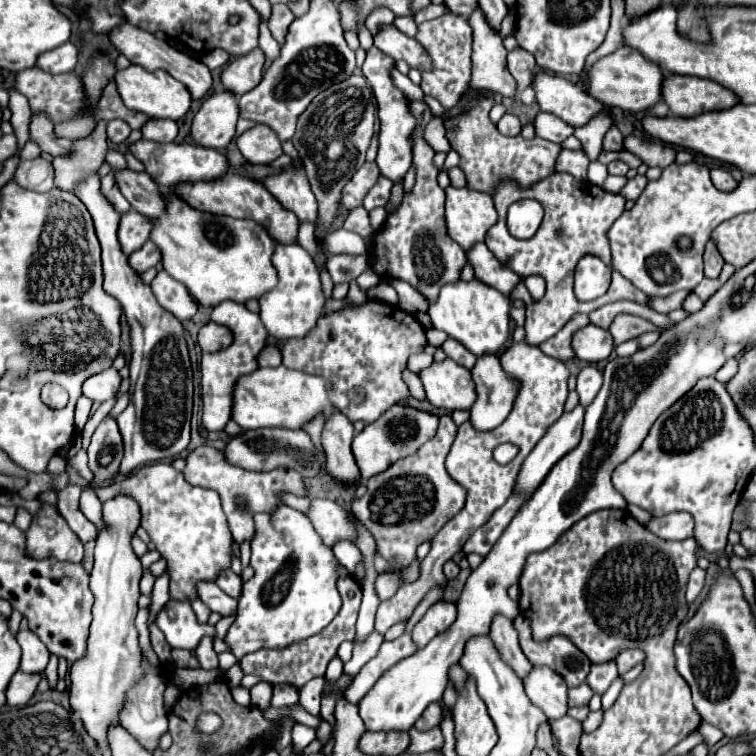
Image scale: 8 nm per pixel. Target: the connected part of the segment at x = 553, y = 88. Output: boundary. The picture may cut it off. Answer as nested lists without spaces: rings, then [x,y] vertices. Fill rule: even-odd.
[[[548,73],[536,75],[534,89],[540,111],[552,113],[572,127],[586,125],[598,113],[610,113],[610,109],[604,103],[592,99],[582,89],[574,87],[574,83],[566,79],[556,79]]]

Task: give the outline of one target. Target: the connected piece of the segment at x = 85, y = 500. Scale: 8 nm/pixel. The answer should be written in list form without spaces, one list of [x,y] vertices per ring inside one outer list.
[[[84,491],[82,497],[80,497],[80,509],[82,513],[98,527],[98,529],[104,529],[106,523],[102,519],[102,503],[98,501],[98,497],[90,491]]]

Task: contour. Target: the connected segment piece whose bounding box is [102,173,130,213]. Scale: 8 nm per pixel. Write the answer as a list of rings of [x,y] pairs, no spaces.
[[[108,173],[106,177],[102,177],[102,193],[108,197],[108,201],[114,205],[114,209],[118,213],[126,213],[130,211],[130,203],[126,201],[126,197],[120,193],[118,185],[116,185],[116,179],[112,173]]]

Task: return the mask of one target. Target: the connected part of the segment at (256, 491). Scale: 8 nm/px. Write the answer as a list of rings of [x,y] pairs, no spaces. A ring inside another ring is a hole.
[[[202,445],[202,447],[196,447],[194,451],[190,451],[190,455],[186,457],[184,477],[192,485],[218,491],[218,495],[222,499],[224,513],[228,517],[232,537],[234,537],[236,543],[250,541],[254,537],[252,515],[260,513],[260,511],[274,511],[274,507],[278,507],[278,503],[280,503],[278,497],[276,497],[280,491],[290,491],[298,497],[306,497],[306,487],[302,483],[302,477],[296,471],[286,471],[286,469],[274,469],[274,471],[268,471],[268,473],[242,471],[240,467],[234,467],[232,463],[228,463],[220,449],[214,449],[210,445]],[[238,499],[246,501],[244,509],[238,507]]]

